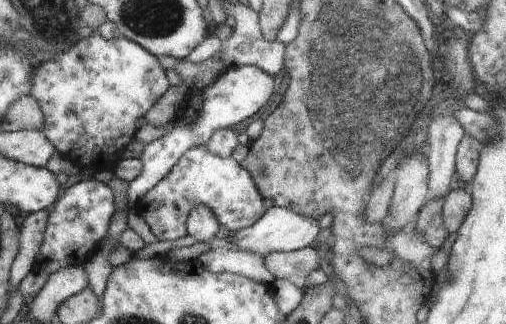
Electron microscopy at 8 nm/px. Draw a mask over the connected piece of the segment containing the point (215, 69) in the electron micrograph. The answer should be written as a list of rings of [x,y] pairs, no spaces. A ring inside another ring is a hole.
[[[219,56],[211,57],[201,63],[193,63],[187,60],[181,61],[175,70],[184,79],[188,88],[203,89],[205,85],[213,83],[218,75],[221,75],[226,68]]]

